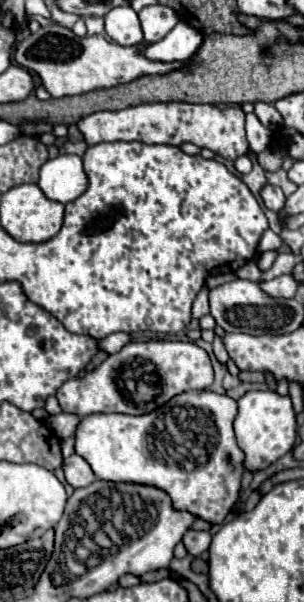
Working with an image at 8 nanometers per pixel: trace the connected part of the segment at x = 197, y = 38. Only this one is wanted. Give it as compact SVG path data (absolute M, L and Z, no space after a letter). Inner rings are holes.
M178 22L166 38L162 38L160 42L150 44L146 48L146 56L160 60L160 62L188 60L202 46L202 38L204 36L196 28L192 28L190 24Z

